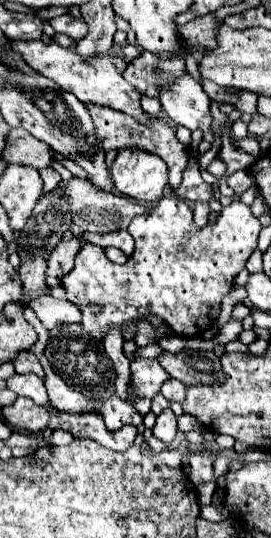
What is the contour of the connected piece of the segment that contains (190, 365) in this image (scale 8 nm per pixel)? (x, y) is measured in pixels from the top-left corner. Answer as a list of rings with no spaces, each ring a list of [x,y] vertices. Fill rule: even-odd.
[[[185,348],[177,354],[165,352],[159,362],[165,366],[165,370],[169,370],[173,378],[181,380],[185,386],[213,386],[225,380],[225,372],[213,350]]]

